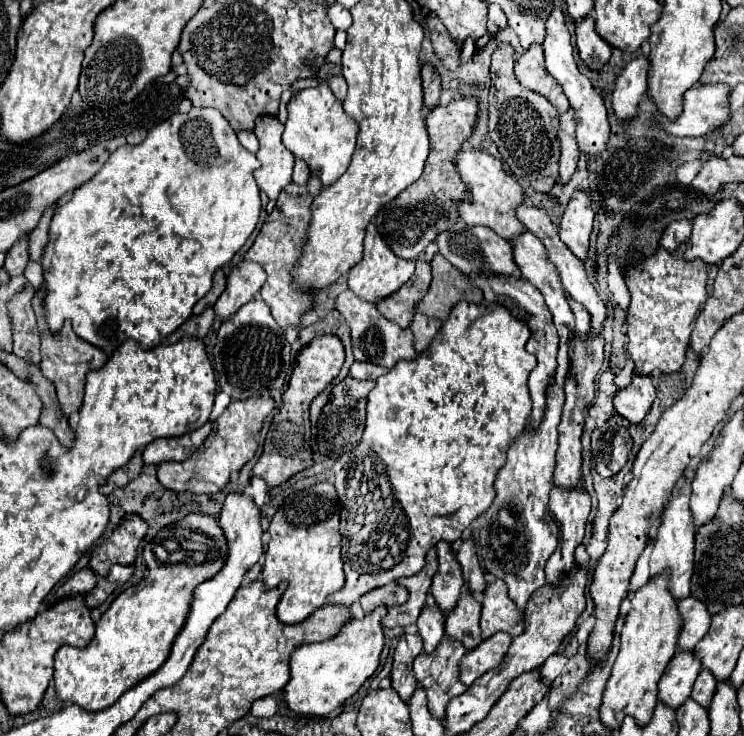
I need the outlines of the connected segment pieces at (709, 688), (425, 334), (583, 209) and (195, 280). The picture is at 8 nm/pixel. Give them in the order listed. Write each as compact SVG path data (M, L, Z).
M700 673L696 683L694 683L694 689L692 689L692 699L702 705L704 709L710 707L710 701L716 693L716 679L712 677L712 673Z
M420 313L414 315L414 321L412 321L410 329L412 329L414 337L416 337L416 343L414 343L414 345L416 345L416 351L418 351L418 353L422 353L422 351L428 349L428 345L432 343L432 339L434 339L434 335L440 331L440 327L442 327L442 321L424 317L424 315L420 315Z
M576 189L562 215L560 237L578 259L586 259L592 221L594 221L594 211L590 205L590 197L584 189Z
M192 109L190 113L174 113L170 119L162 121L154 129L148 131L148 137L140 145L124 145L112 153L112 157L106 161L106 165L80 189L74 191L72 199L64 203L62 207L56 209L52 223L50 223L50 233L48 233L48 243L42 253L40 265L44 269L44 317L52 333L60 333L64 321L72 323L74 333L80 339L86 339L90 345L112 353L116 347L120 347L126 339L136 339L144 349L152 349L160 345L170 333L174 333L192 313L192 307L196 305L198 299L202 299L210 287L212 287L212 275L216 269L222 265L230 263L234 253L242 249L250 233L254 231L258 217L260 217L260 189L254 181L254 171L260 167L260 161L256 159L254 153L246 151L238 137L236 131L220 117L220 111L216 109Z

